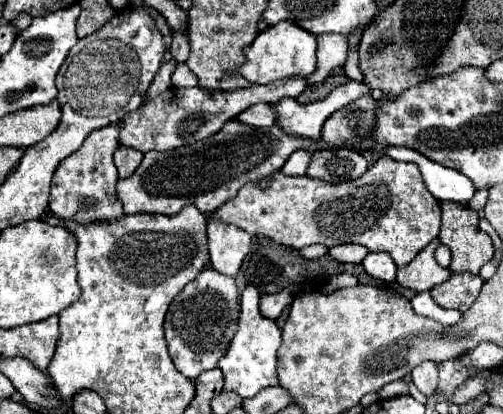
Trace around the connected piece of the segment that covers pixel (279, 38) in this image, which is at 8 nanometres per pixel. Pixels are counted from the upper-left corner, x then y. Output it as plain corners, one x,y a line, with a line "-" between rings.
281,21
263,29
251,45
245,47
245,63
235,71
253,85
269,85
289,77
309,77
317,69
317,39
309,31
295,27
291,21

